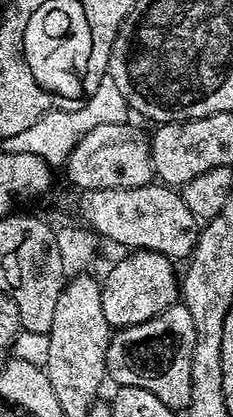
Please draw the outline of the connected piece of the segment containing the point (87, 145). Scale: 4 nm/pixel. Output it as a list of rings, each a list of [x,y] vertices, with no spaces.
[[[123,122],[99,124],[78,140],[66,161],[68,178],[76,185],[77,191],[138,188],[153,181],[152,143],[149,135],[130,125]]]

